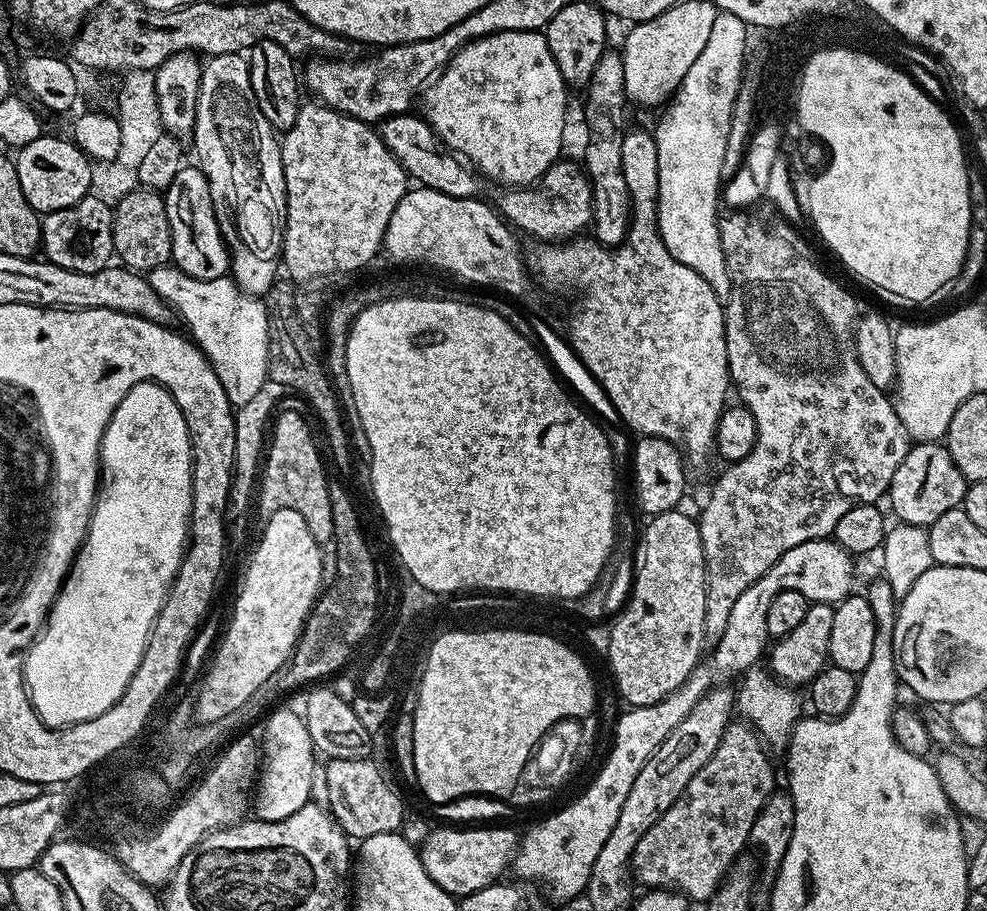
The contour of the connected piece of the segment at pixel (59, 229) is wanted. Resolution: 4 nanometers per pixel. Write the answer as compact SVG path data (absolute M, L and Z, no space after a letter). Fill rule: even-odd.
M89 194L74 202L74 206L47 213L40 221L40 248L43 259L66 270L78 270L82 274L94 274L109 267L114 256L112 209L113 205Z

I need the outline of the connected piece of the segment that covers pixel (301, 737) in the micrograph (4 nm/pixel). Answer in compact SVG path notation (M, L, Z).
M288 708L278 709L264 724L262 759L254 784L255 819L278 822L302 810L302 806L310 803L311 783L317 765L318 756L312 746L310 730L304 725L303 715Z

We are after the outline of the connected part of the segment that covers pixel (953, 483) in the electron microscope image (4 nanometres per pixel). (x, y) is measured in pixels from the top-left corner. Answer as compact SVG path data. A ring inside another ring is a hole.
M916 442L911 445L902 458L898 470L894 470L892 485L886 493L886 500L892 503L892 512L897 521L906 524L927 526L934 523L946 510L961 507L969 481L940 442Z

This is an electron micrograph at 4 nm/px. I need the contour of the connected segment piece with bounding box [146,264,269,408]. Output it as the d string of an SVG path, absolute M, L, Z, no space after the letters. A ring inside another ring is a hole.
M173 264L156 267L146 276L148 284L188 324L191 339L211 362L233 407L250 402L268 379L269 320L267 305L249 295L229 275L194 279Z

